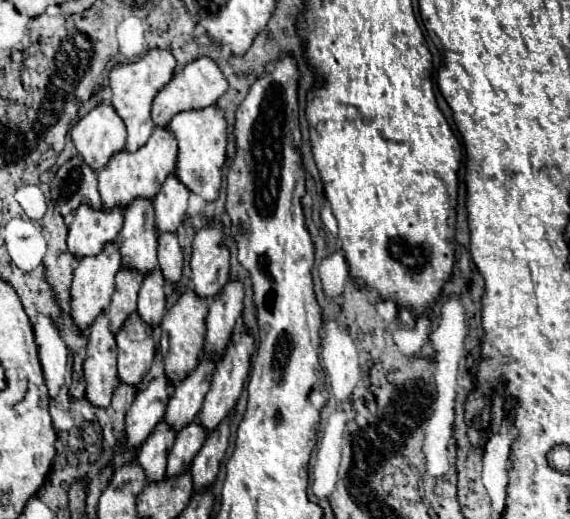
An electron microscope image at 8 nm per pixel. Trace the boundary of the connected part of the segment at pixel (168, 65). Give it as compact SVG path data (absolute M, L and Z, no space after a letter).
M151 49L145 57L137 59L135 63L119 63L109 73L109 79L111 79L109 87L113 91L113 107L127 127L127 143L125 143L127 151L137 151L151 137L151 131L155 127L151 121L151 103L155 95L159 93L159 87L165 87L171 81L173 69L175 69L175 57L169 51Z

